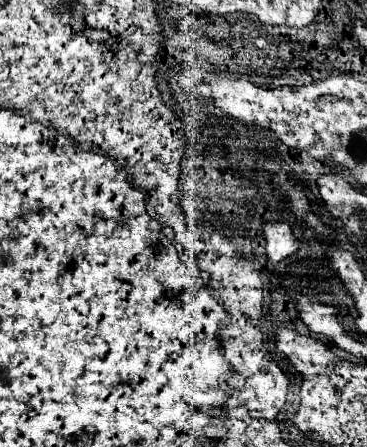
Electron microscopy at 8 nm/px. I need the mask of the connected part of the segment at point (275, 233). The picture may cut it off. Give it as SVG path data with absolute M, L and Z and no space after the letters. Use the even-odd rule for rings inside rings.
M265 222L263 224L263 234L269 234L269 242L267 242L267 258L269 264L277 264L287 256L293 256L299 252L299 242L293 236L293 230L287 222ZM269 230L269 232L265 232Z

